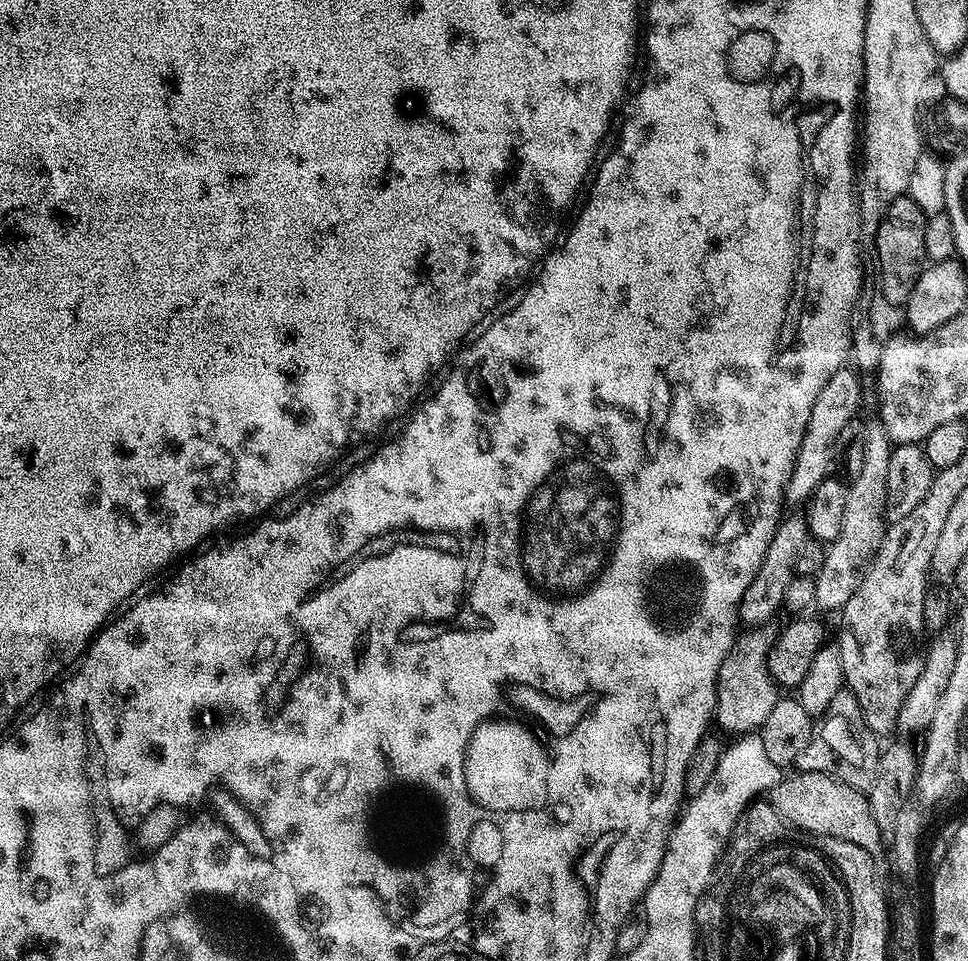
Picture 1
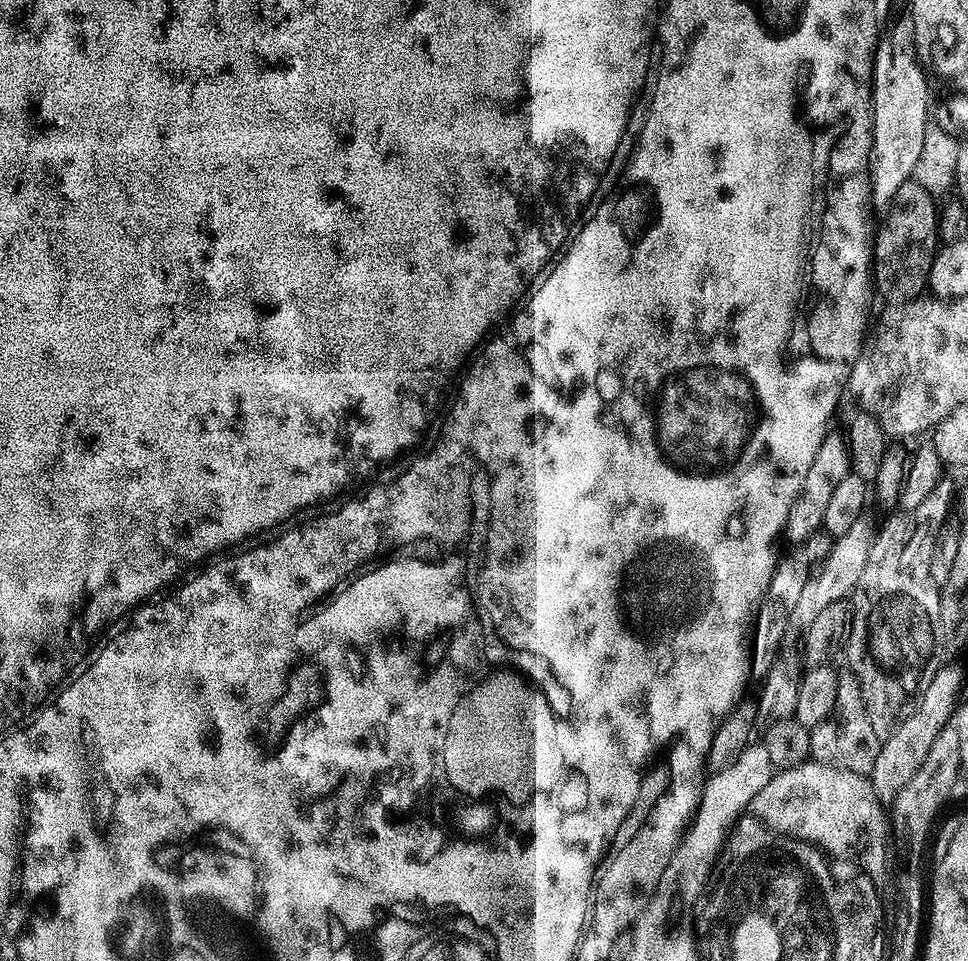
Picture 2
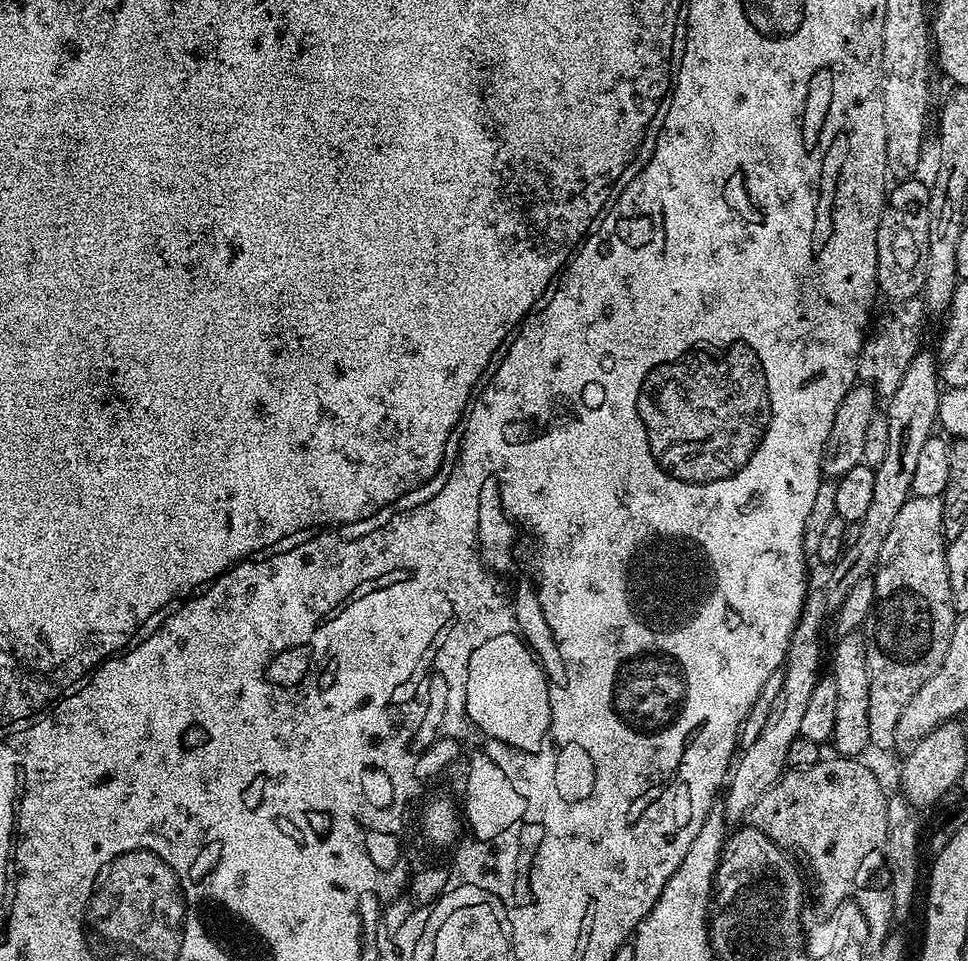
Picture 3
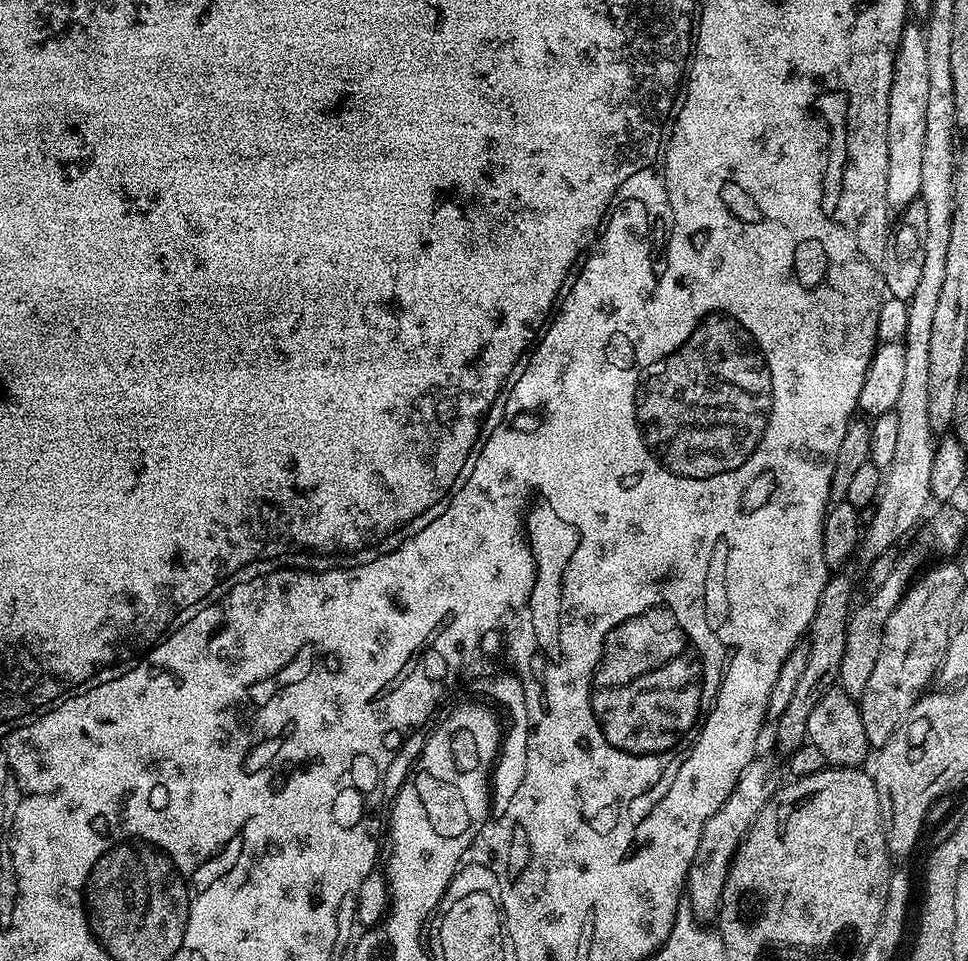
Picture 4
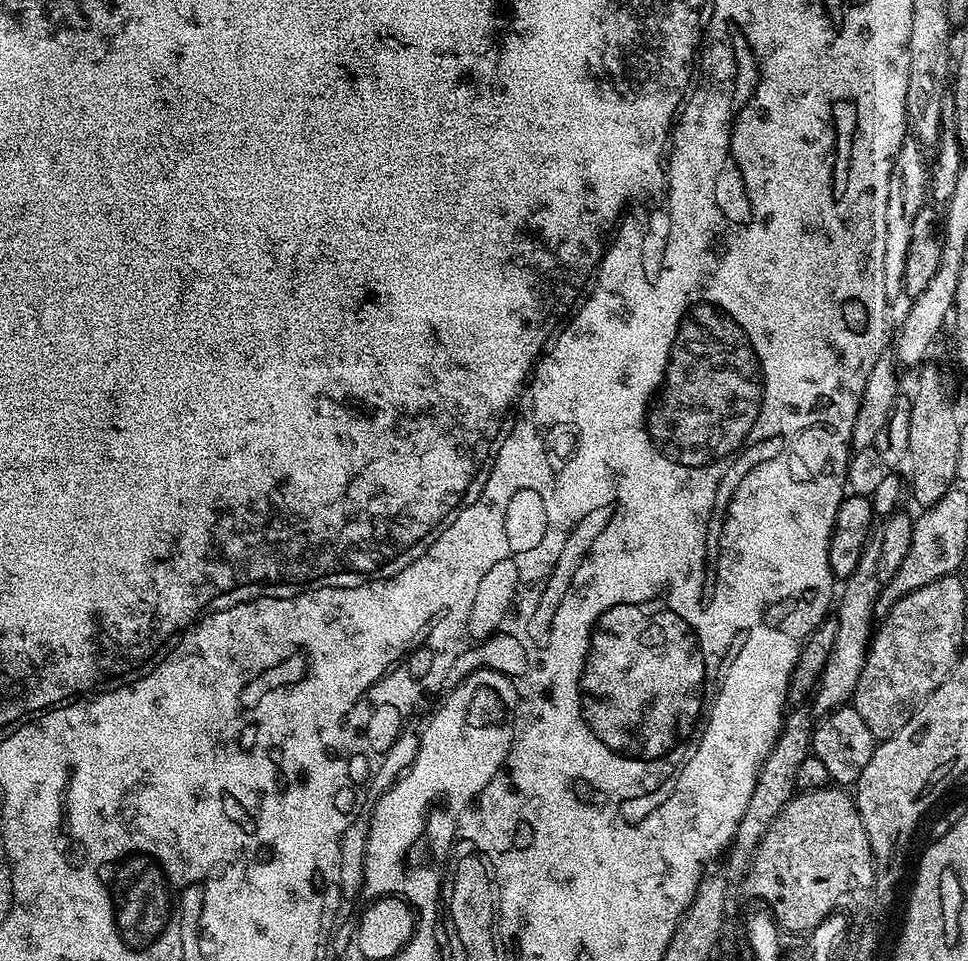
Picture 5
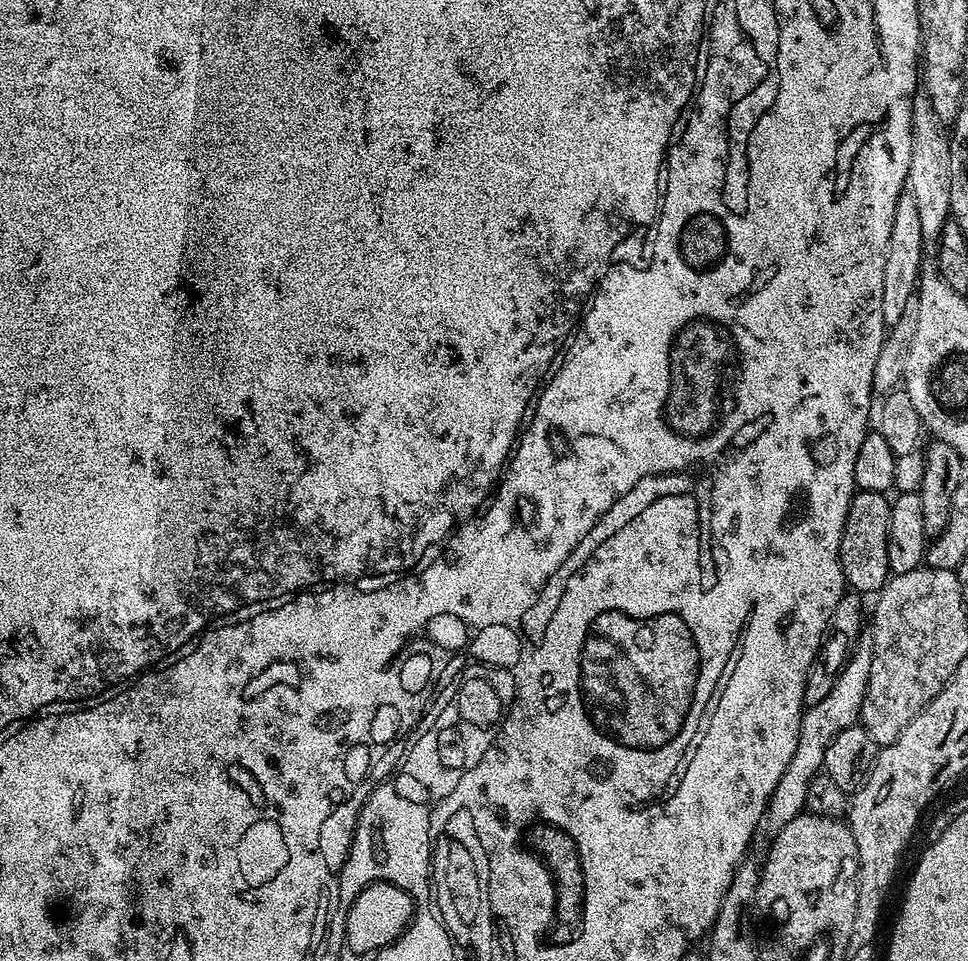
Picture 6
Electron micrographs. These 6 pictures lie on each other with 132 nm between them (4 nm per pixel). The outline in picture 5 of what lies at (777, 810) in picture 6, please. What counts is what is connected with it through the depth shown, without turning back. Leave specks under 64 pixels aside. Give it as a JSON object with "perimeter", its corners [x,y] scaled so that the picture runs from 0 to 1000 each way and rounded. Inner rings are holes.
{"perimeter":[[[898,561],[897,567],[890,572],[890,581],[886,581],[882,597],[871,604],[869,612],[872,613],[869,616],[867,613],[866,627],[862,633],[862,643],[866,647],[866,656],[862,660],[862,676],[857,676],[857,685],[853,685],[853,693],[841,717],[841,725],[837,730],[840,742],[854,743],[863,737],[873,736],[886,714],[890,693],[895,693],[897,671],[901,669],[903,661],[903,638],[911,611],[910,604],[905,600],[907,576],[910,573],[908,561]]]}

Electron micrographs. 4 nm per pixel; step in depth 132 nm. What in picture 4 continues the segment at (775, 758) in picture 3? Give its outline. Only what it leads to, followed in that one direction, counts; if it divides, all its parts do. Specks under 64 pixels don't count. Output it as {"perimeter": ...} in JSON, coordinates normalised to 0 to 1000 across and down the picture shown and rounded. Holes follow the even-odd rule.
{"perimeter":[[[788,789],[776,791],[771,801],[767,801],[758,822],[754,822],[750,835],[746,835],[746,839],[742,839],[742,843],[731,852],[729,860],[725,860],[721,884],[717,884],[717,897],[711,906],[709,921],[709,941],[715,946],[720,957],[732,959],[731,957],[741,956],[746,926],[750,922],[750,914],[760,884],[771,872],[779,851],[783,851],[787,839],[791,839],[791,835],[798,829],[799,823],[796,797]]]}

